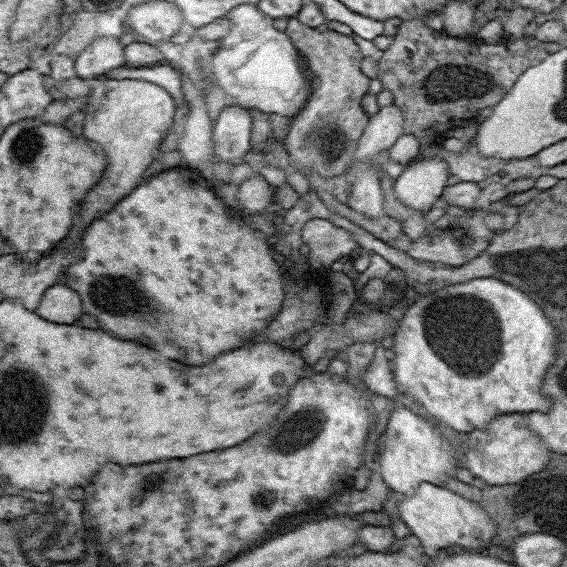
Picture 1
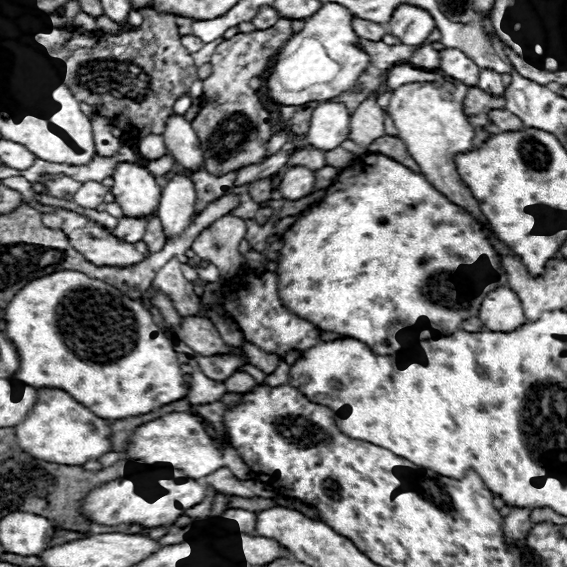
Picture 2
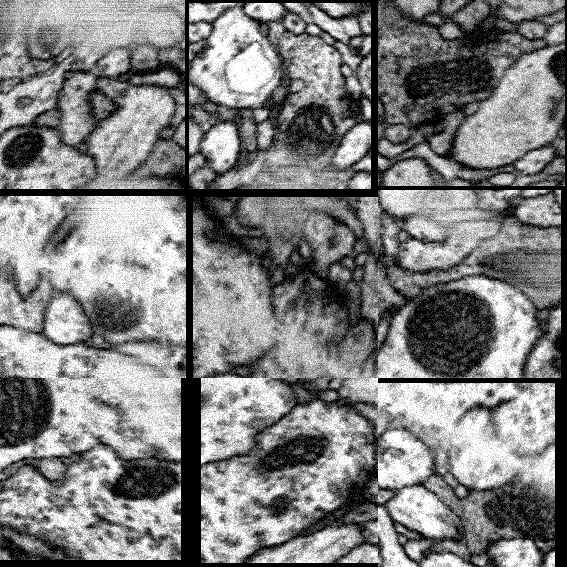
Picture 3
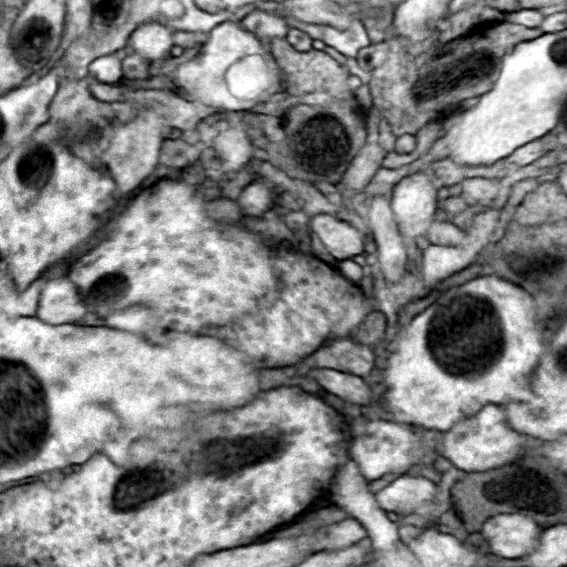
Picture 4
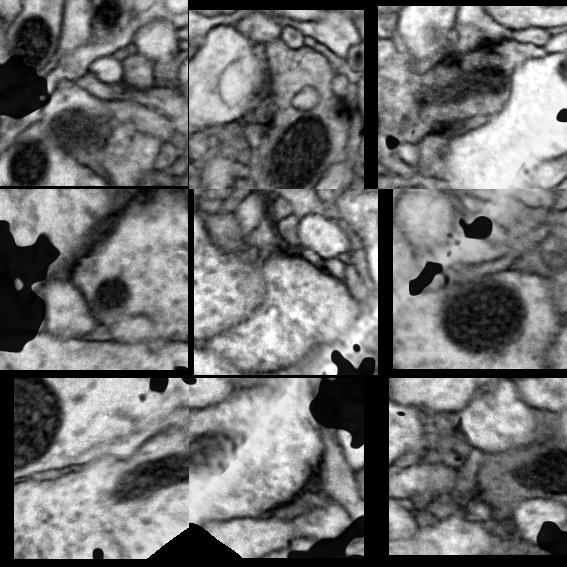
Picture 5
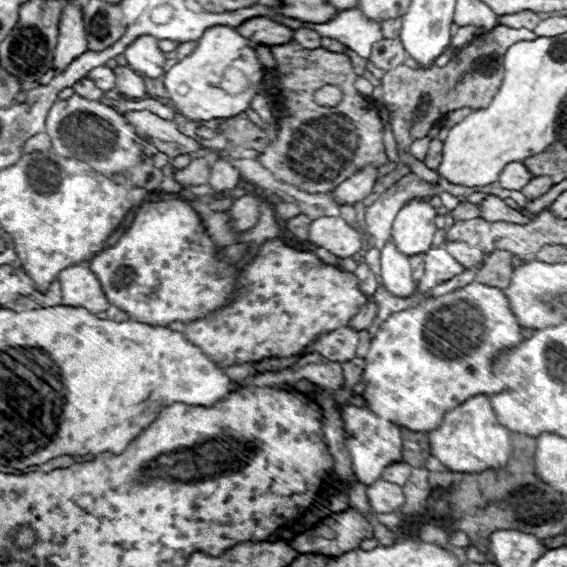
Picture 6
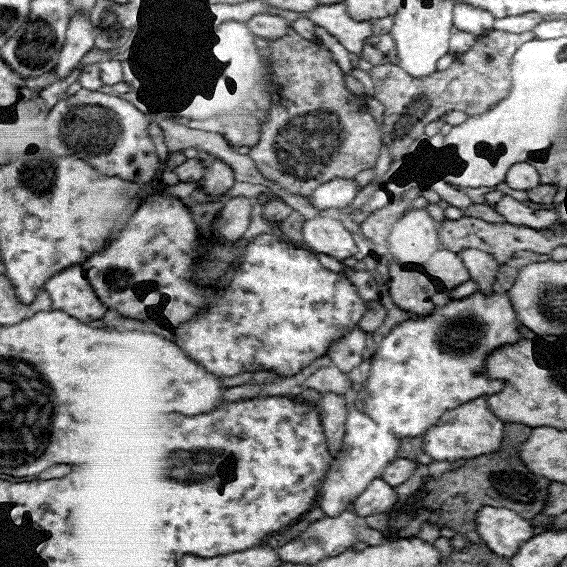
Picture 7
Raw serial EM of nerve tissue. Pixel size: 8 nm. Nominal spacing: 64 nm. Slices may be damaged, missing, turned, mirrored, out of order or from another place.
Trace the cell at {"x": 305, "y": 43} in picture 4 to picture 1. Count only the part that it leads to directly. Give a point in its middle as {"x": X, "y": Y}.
{"x": 310, "y": 13}

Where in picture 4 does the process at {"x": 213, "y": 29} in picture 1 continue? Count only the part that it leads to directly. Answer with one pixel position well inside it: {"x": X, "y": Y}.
{"x": 181, "y": 39}

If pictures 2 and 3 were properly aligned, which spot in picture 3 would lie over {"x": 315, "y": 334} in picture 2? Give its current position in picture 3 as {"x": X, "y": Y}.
{"x": 266, "y": 368}

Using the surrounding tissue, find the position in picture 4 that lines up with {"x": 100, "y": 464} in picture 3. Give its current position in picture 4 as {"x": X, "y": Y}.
{"x": 98, "y": 478}

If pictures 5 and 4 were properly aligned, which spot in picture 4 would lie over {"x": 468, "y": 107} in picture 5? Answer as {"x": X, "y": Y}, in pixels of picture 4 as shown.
{"x": 460, "y": 92}

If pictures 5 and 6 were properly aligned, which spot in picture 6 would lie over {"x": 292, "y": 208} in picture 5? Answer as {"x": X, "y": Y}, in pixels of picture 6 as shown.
{"x": 305, "y": 208}

